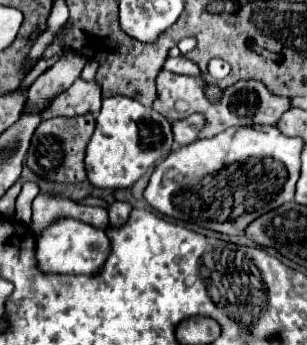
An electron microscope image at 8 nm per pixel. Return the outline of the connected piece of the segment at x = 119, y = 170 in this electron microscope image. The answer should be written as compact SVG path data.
M123 95L107 97L103 99L97 127L87 147L87 179L97 189L127 189L135 185L157 159L167 157L171 147L173 131L171 123L163 115Z

